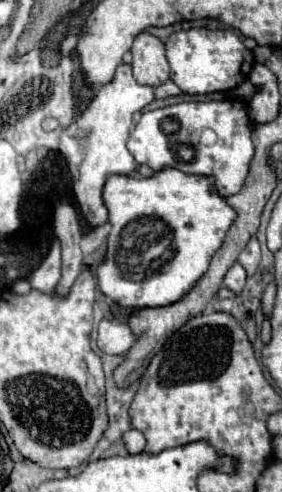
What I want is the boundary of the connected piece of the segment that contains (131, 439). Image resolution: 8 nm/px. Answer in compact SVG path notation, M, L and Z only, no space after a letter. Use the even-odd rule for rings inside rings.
M128 430L122 436L122 440L124 440L124 446L126 446L128 454L140 454L144 450L144 446L146 446L146 438L138 430Z

